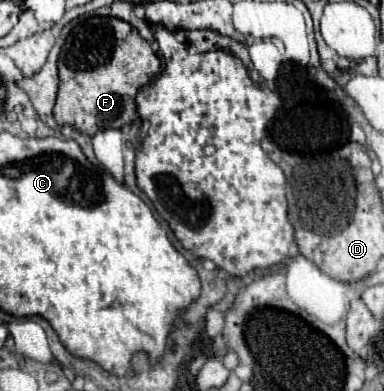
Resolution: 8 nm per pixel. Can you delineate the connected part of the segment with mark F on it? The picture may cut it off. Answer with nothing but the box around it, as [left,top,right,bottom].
[54,17,160,135]

